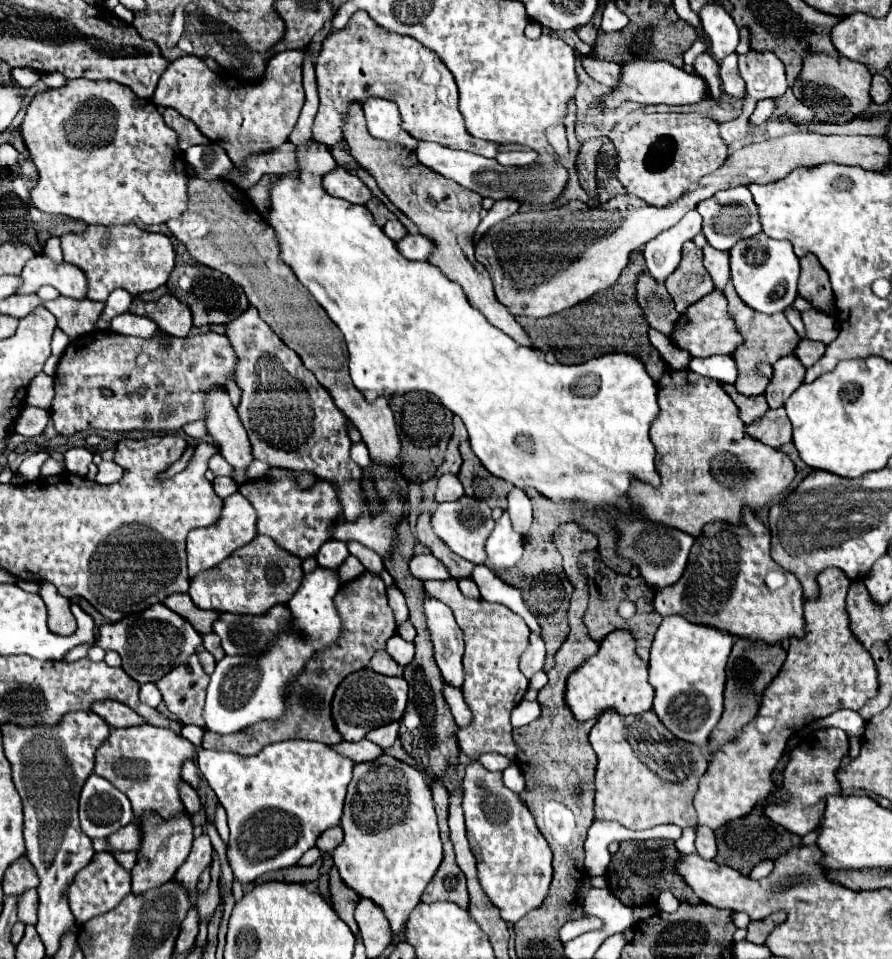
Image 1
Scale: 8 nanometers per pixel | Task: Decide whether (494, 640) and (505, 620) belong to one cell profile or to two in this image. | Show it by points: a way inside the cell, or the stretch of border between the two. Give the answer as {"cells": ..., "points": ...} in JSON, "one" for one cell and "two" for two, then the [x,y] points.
{"cells":"one","points":[[502,632]]}

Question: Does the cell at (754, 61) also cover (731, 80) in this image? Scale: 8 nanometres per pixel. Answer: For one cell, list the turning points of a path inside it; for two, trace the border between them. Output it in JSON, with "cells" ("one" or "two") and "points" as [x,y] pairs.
{"cells":"two","points":[[739,55],[737,63],[739,66],[740,74],[742,75],[744,82],[746,82],[748,100]]}

